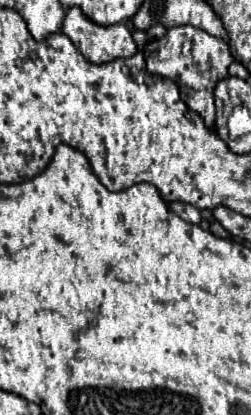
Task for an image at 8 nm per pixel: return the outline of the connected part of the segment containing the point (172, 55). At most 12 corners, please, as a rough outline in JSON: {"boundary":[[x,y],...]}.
{"boundary":[[193,26],[143,46],[147,70],[215,130],[213,90],[235,62],[227,42]]}

